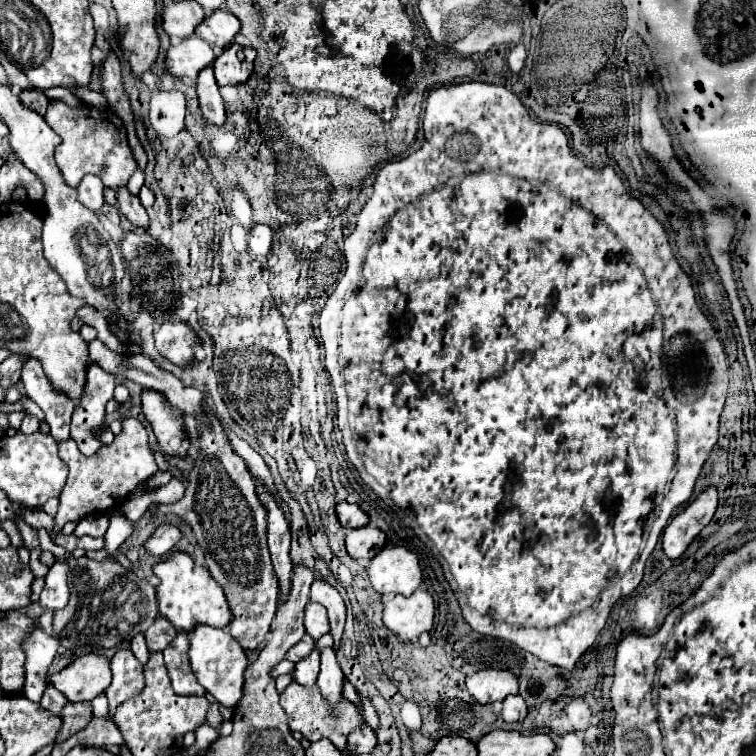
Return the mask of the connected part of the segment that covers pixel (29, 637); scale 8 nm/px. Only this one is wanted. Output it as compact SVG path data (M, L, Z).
M35 626L29 634L25 634L23 650L25 650L25 686L23 694L39 702L43 696L43 690L47 686L47 668L51 666L55 654L57 654L57 638L45 634L39 626Z

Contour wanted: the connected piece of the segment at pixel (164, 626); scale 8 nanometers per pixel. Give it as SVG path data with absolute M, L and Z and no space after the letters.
M157 616L155 622L151 624L151 628L145 632L145 640L147 640L147 648L151 652L159 652L165 650L171 640L177 636L177 628L173 628L173 624L165 618L165 616Z

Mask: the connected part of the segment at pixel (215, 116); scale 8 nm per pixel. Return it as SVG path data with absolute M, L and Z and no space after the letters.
M211 66L201 70L197 78L197 94L199 94L199 104L205 120L213 126L223 126L227 122L227 110L225 110L225 100L221 98L219 92L219 84L213 78Z

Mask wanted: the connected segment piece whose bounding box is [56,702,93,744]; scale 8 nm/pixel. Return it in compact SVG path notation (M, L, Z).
M67 702L60 716L63 718L63 726L57 734L56 744L69 738L71 734L83 730L91 722L91 718L93 718L91 702Z

